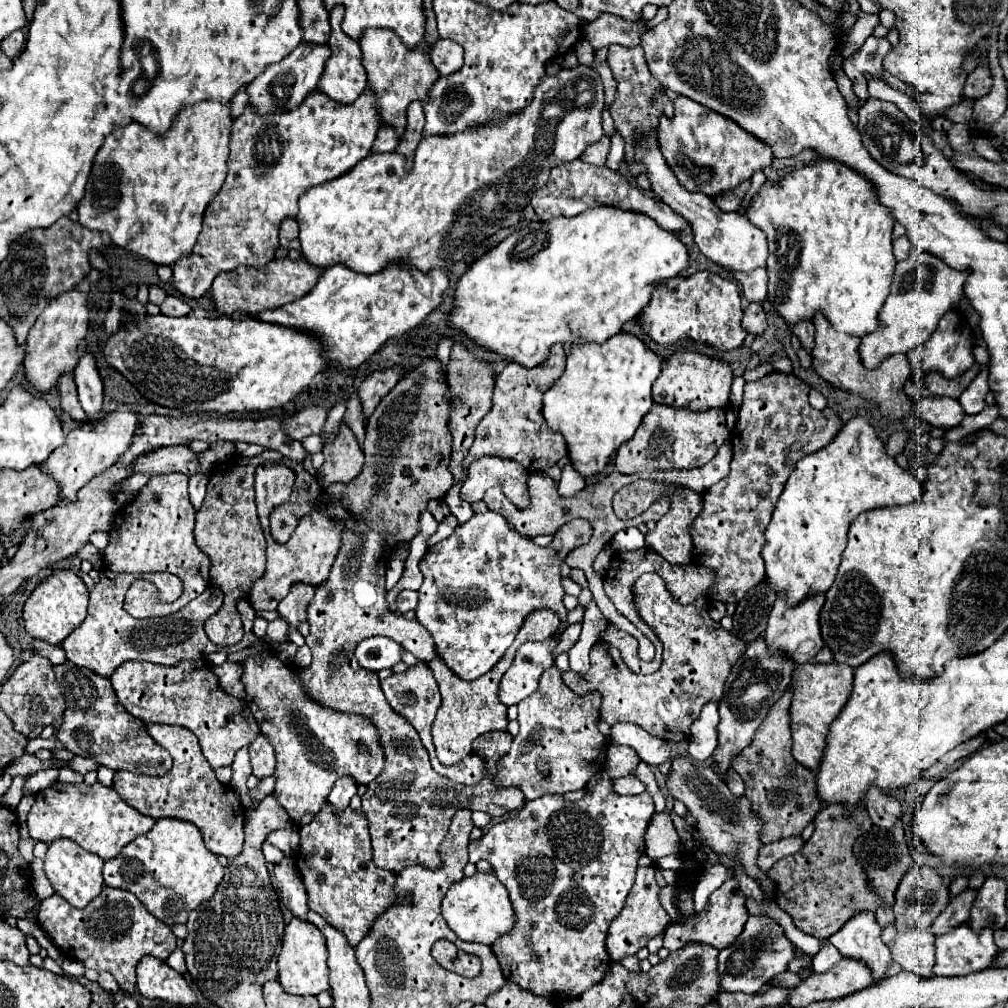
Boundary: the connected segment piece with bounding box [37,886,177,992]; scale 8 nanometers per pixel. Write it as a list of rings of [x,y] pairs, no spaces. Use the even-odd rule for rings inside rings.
[[[105,886],[97,898],[93,898],[85,908],[73,908],[69,902],[63,902],[59,894],[53,894],[41,902],[37,924],[45,930],[51,942],[61,950],[63,958],[79,960],[85,968],[97,972],[107,970],[119,982],[123,992],[135,990],[135,966],[137,962],[151,954],[159,960],[175,950],[177,938],[173,930],[157,920],[129,890]]]

